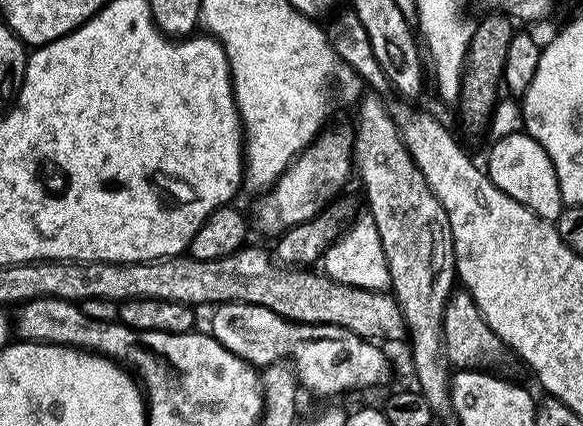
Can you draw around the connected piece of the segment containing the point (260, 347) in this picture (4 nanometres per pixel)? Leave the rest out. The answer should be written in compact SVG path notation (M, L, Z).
M227 303L224 304L223 309L217 309L214 311L217 312L213 315L213 328L211 328L211 334L213 338L220 341L223 346L227 349L231 349L231 353L235 353L235 357L239 357L245 363L249 363L252 367L258 369L264 369L266 367L270 367L273 363L280 363L288 360L293 370L297 372L297 378L300 386L304 388L304 390L306 387L307 390L314 391L317 395L341 395L344 391L357 391L360 387L373 387L385 375L385 355L379 348L377 348L380 346L378 346L376 342L359 337L355 333L351 333L342 327L327 325L326 323L291 323L288 319L285 319L281 315L277 315L271 309L267 309L266 307L252 307L250 303Z

